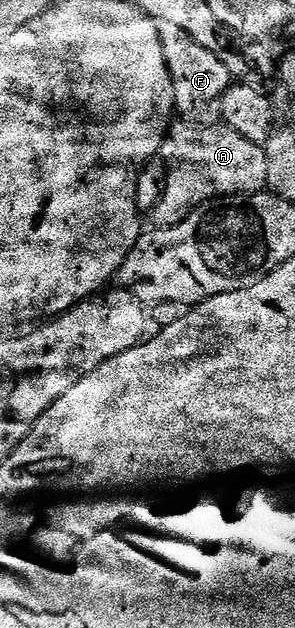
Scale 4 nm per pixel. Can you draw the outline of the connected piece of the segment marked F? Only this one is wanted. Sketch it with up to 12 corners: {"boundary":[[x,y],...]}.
{"boundary":[[175,26],[162,37],[179,117],[214,128],[234,84]]}

